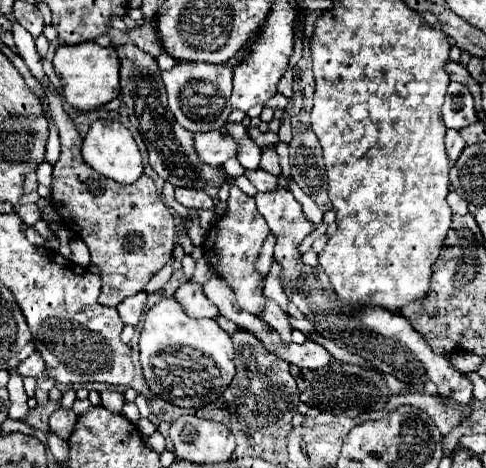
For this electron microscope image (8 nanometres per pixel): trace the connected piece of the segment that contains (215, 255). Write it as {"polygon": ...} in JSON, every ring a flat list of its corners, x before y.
{"polygon":[[236,185,230,187,230,197,226,203,228,203,228,213,226,213,226,217,218,219,210,227,210,233,208,233,206,245,204,245,204,253,206,253,206,259,212,263,214,271,220,277,224,277,226,283,236,293,238,305,244,311,248,311,256,317,262,317,262,305,264,305,266,297,262,295,260,281,264,277,258,275,258,271,254,269,254,263,258,259,264,239,270,235,270,229,268,229,264,217,258,213,254,199,248,197,246,193,242,193]]}

